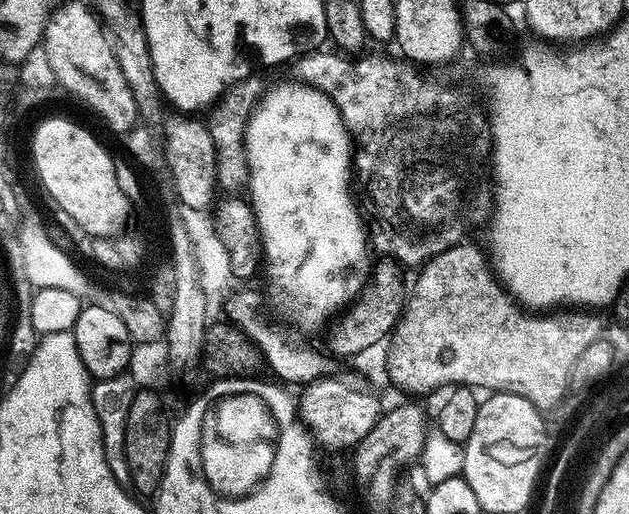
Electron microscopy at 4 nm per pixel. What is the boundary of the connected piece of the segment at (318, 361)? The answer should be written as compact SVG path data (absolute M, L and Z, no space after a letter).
M241 291L236 297L230 302L229 306L225 309L226 318L238 326L242 331L251 338L251 340L256 344L260 349L261 354L264 357L264 362L268 367L268 370L271 369L278 377L276 377L280 382L292 385L291 383L299 383L298 385L306 385L313 381L331 379L335 376L338 376L338 373L341 369L342 362L326 352L319 352L315 349L305 347L300 341L293 335L283 333L274 327L261 315L261 301L263 305L263 299L253 291Z

